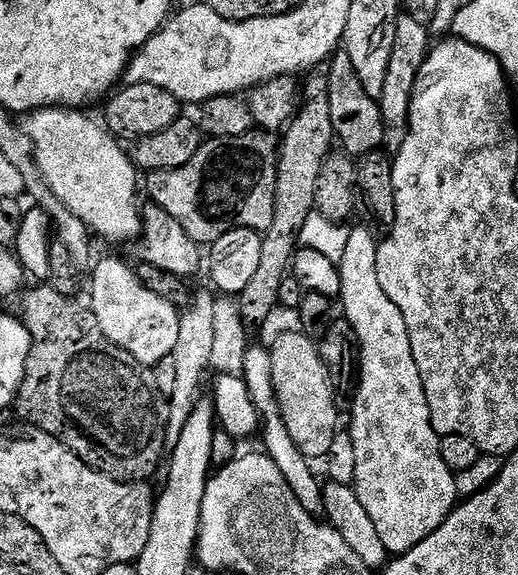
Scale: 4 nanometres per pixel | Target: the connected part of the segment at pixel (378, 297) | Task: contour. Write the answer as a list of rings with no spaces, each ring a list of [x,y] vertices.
[[[358,225],[357,228],[354,226],[350,230],[347,249],[344,250],[339,264],[341,268],[339,303],[345,306],[343,315],[355,329],[357,346],[359,348],[359,378],[355,384],[355,394],[351,399],[353,420],[347,426],[347,432],[355,447],[355,477],[352,488],[357,492],[359,502],[363,504],[363,509],[367,509],[371,522],[375,524],[375,529],[379,532],[379,538],[383,540],[383,545],[389,550],[390,556],[396,557],[407,553],[411,549],[415,549],[415,545],[419,545],[419,541],[423,541],[423,537],[431,537],[431,533],[435,533],[435,529],[439,529],[439,525],[443,525],[443,521],[450,515],[453,508],[457,506],[459,496],[457,494],[457,476],[454,471],[447,469],[447,465],[443,461],[443,453],[439,453],[441,436],[438,435],[437,430],[431,425],[431,409],[427,405],[427,393],[423,389],[423,377],[419,377],[419,365],[415,365],[415,353],[411,353],[411,337],[407,333],[407,321],[403,321],[403,313],[399,313],[399,309],[395,309],[395,301],[391,301],[391,297],[387,297],[387,293],[383,293],[383,285],[379,285],[379,273],[377,272],[378,246],[378,240],[369,231],[368,227]]]

